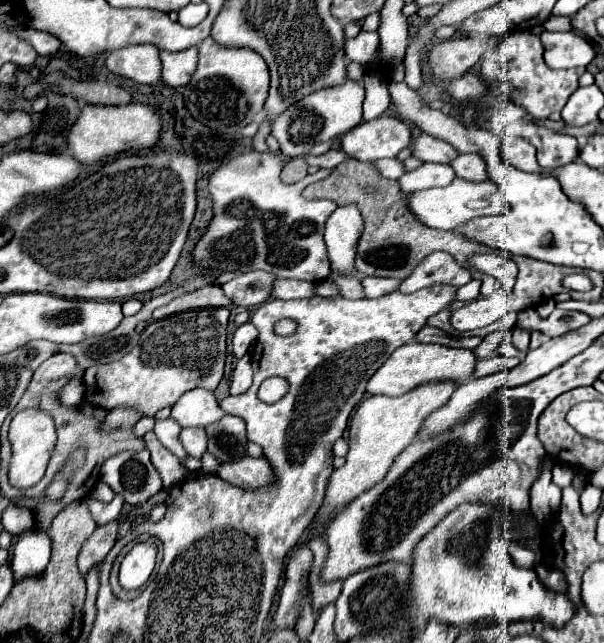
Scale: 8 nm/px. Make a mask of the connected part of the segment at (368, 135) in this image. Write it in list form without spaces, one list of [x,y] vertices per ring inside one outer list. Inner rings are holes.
[[[378,117],[362,121],[342,135],[342,149],[358,161],[376,161],[396,157],[408,147],[410,129],[396,117]]]

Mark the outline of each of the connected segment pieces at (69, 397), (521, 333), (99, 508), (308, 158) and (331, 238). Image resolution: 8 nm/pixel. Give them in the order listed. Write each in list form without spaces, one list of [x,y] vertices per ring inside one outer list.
[[[82,379],[70,381],[62,391],[60,391],[60,401],[64,405],[80,405],[84,401],[84,383]]]
[[[514,329],[512,335],[510,335],[510,341],[514,343],[514,347],[522,353],[522,357],[528,353],[528,343],[530,343],[530,331],[524,331],[524,329]]]
[[[114,497],[110,503],[100,503],[98,499],[88,499],[88,509],[92,513],[92,519],[98,523],[98,525],[106,525],[114,519],[120,517],[120,511],[122,511],[122,499],[120,497]]]
[[[332,149],[320,157],[314,157],[314,155],[304,155],[304,161],[308,165],[318,165],[318,167],[328,167],[328,169],[334,169],[336,165],[340,165],[344,159],[350,159],[342,149]]]
[[[354,203],[338,207],[326,221],[324,241],[334,271],[356,273],[352,261],[356,257],[356,245],[362,233],[362,215]]]

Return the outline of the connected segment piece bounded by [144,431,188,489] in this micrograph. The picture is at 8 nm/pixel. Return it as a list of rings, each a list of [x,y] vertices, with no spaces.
[[[148,431],[144,435],[144,441],[146,441],[146,447],[152,455],[152,465],[160,473],[162,487],[170,489],[170,487],[178,485],[188,475],[188,469],[180,463],[180,459],[176,455],[172,455],[168,449],[164,449],[164,445],[160,445],[156,441],[156,435],[152,431]]]

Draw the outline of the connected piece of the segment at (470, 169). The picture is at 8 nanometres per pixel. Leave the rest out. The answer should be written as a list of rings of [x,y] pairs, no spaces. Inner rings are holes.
[[[476,153],[458,155],[450,165],[452,165],[452,169],[456,171],[458,177],[464,177],[468,181],[484,181],[484,179],[488,179],[486,165]]]

